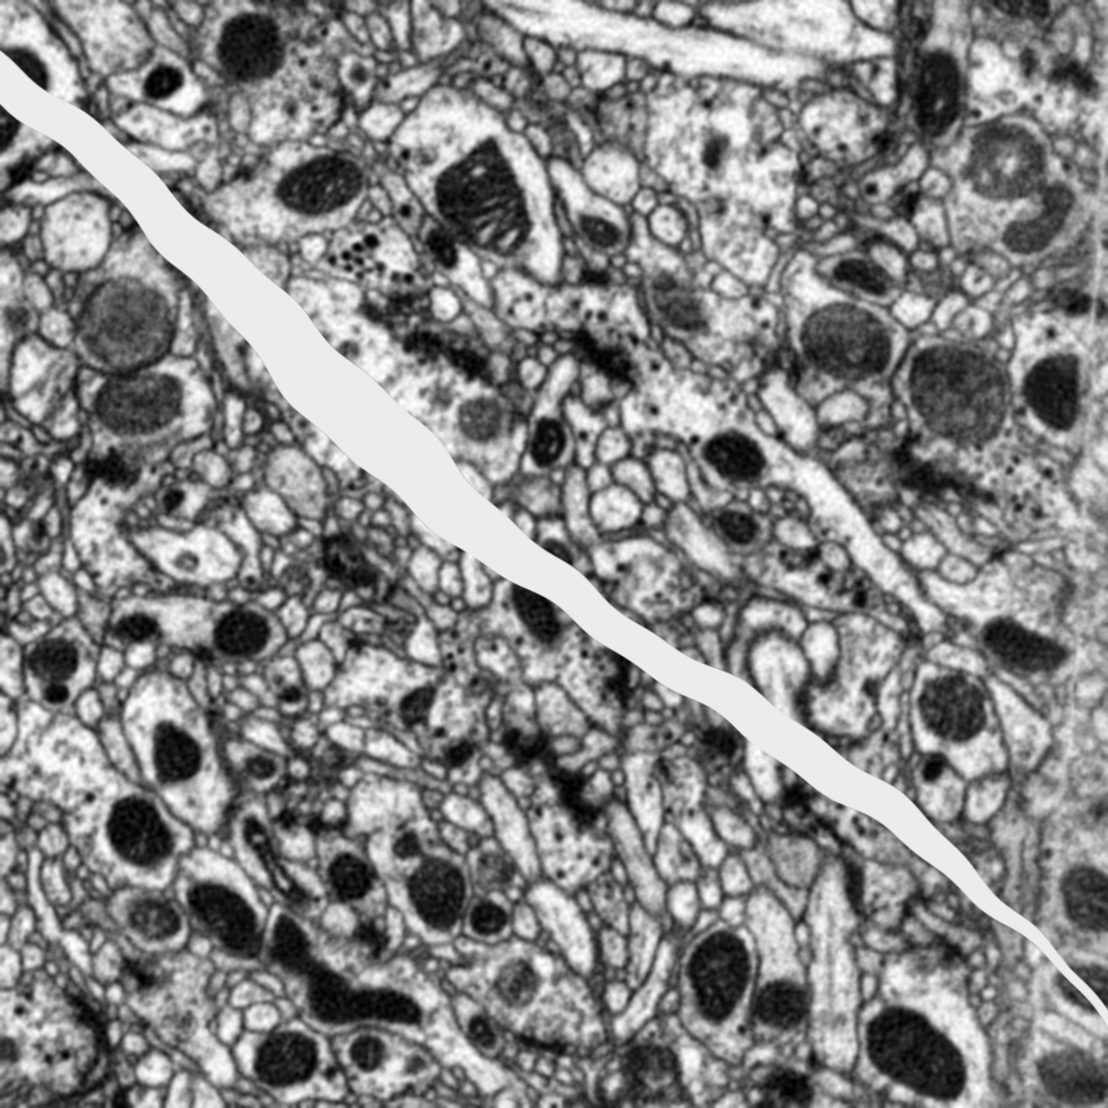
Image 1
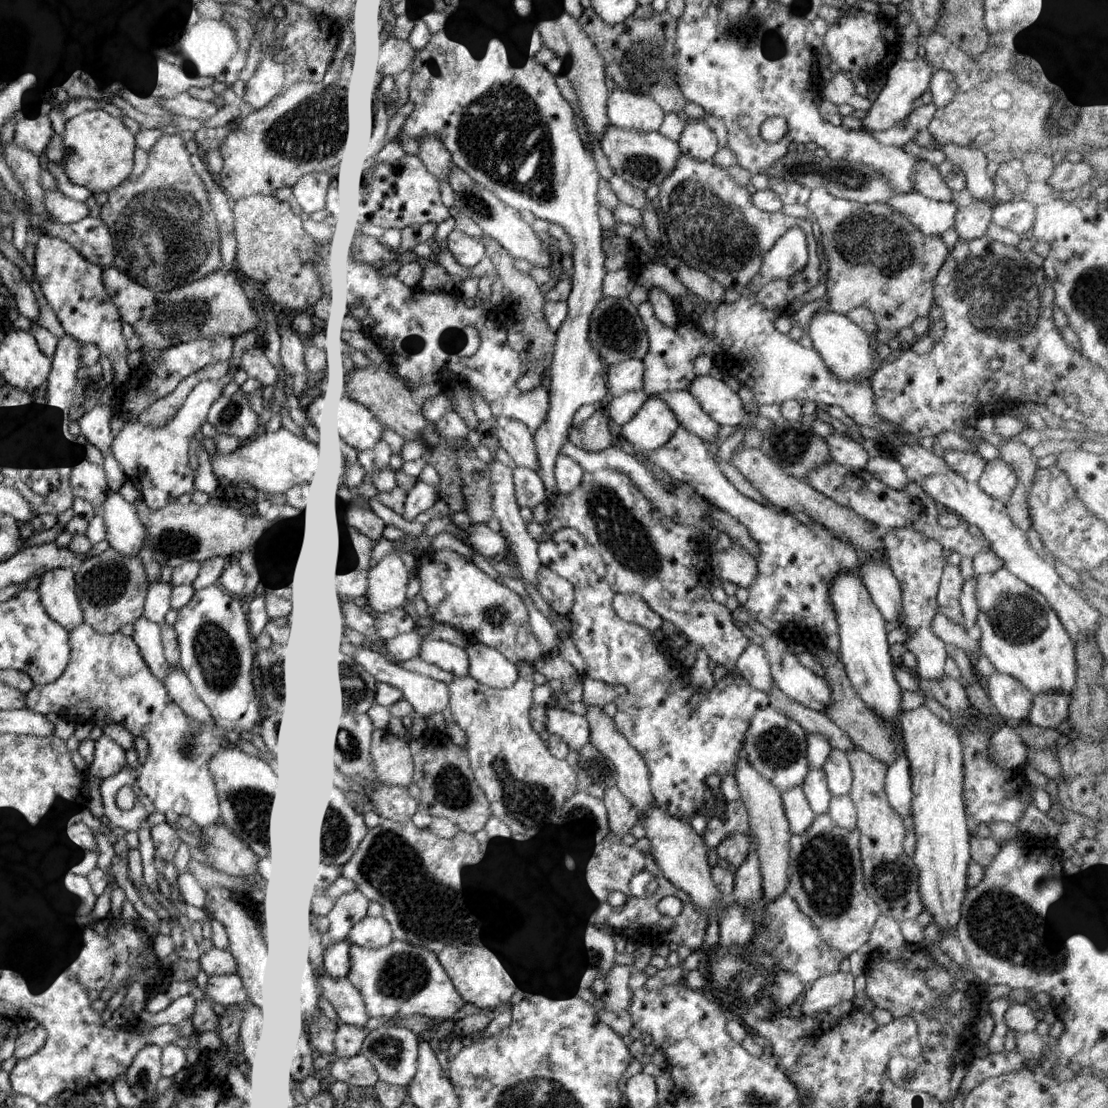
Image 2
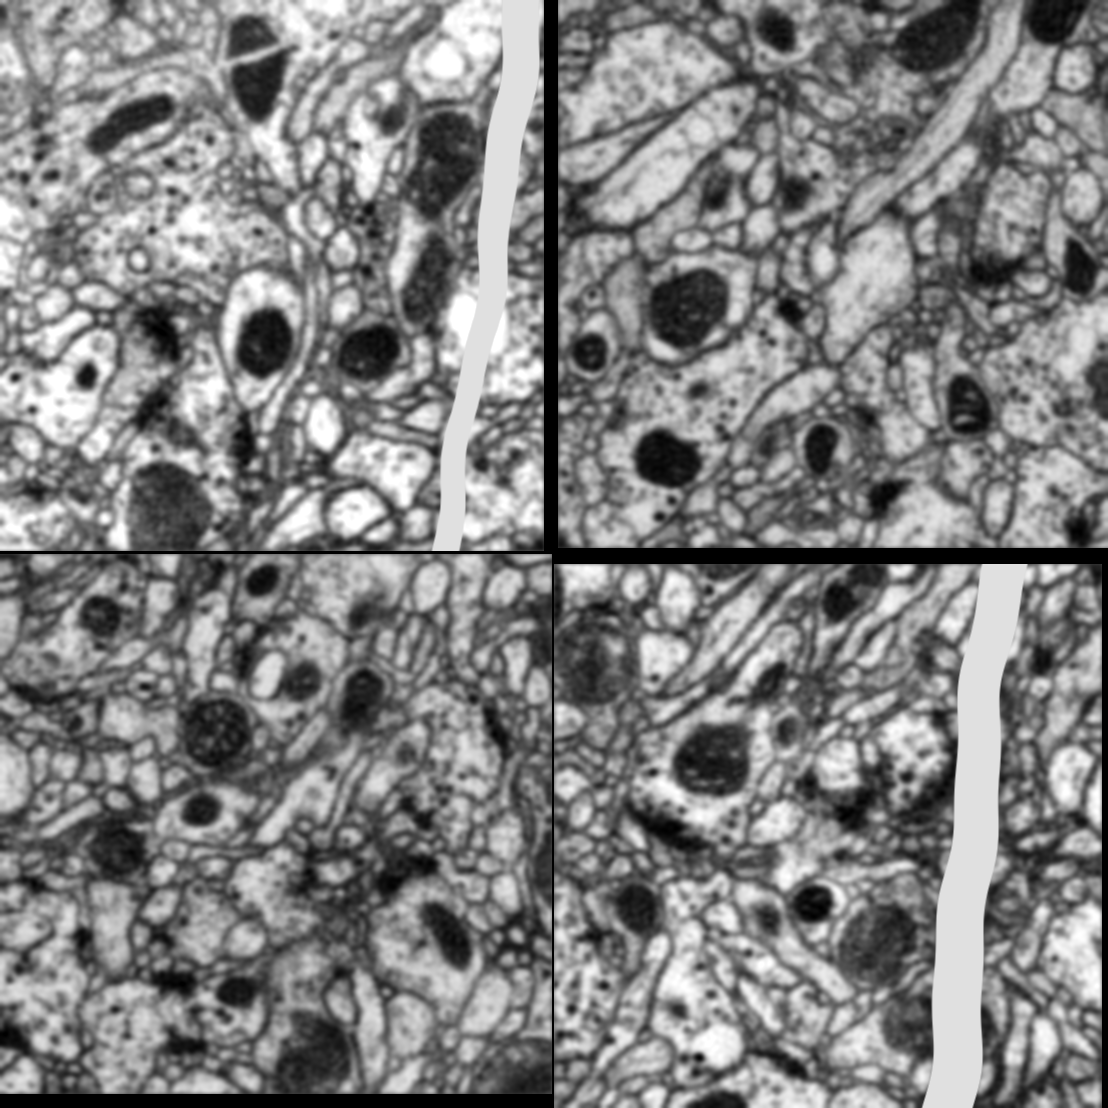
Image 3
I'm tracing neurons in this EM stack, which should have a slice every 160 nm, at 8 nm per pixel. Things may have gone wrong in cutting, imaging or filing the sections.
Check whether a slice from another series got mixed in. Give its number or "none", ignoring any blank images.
none

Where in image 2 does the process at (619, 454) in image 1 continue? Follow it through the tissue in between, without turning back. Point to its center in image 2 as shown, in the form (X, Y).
(627, 377)

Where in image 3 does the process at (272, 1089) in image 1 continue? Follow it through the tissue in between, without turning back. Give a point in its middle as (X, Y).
(1054, 483)

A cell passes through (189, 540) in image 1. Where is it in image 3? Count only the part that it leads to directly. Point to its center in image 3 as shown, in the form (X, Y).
(0, 779)

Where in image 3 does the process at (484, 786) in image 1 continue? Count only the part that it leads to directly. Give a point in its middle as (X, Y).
(799, 393)

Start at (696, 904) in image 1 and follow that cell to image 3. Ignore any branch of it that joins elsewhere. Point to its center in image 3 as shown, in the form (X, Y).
(761, 227)

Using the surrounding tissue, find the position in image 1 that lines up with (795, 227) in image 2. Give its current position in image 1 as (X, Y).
(765, 314)

